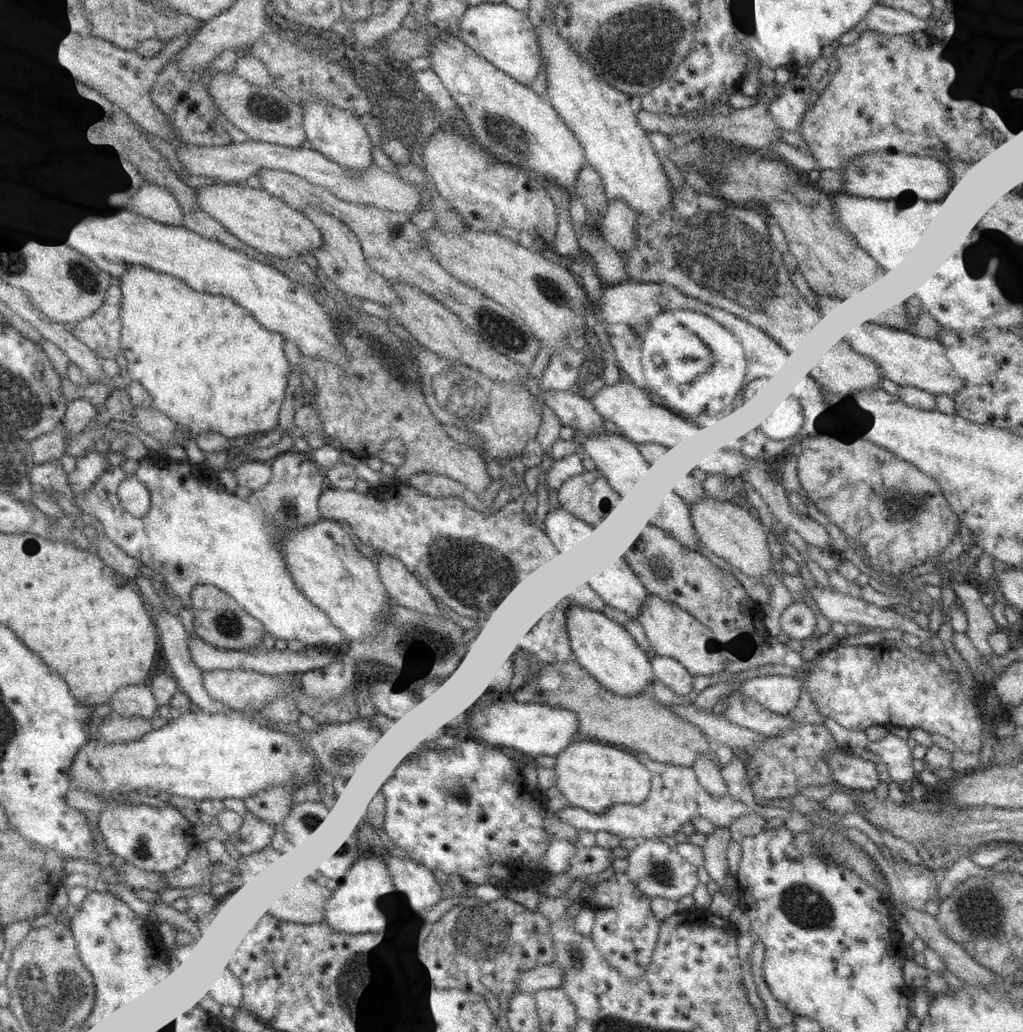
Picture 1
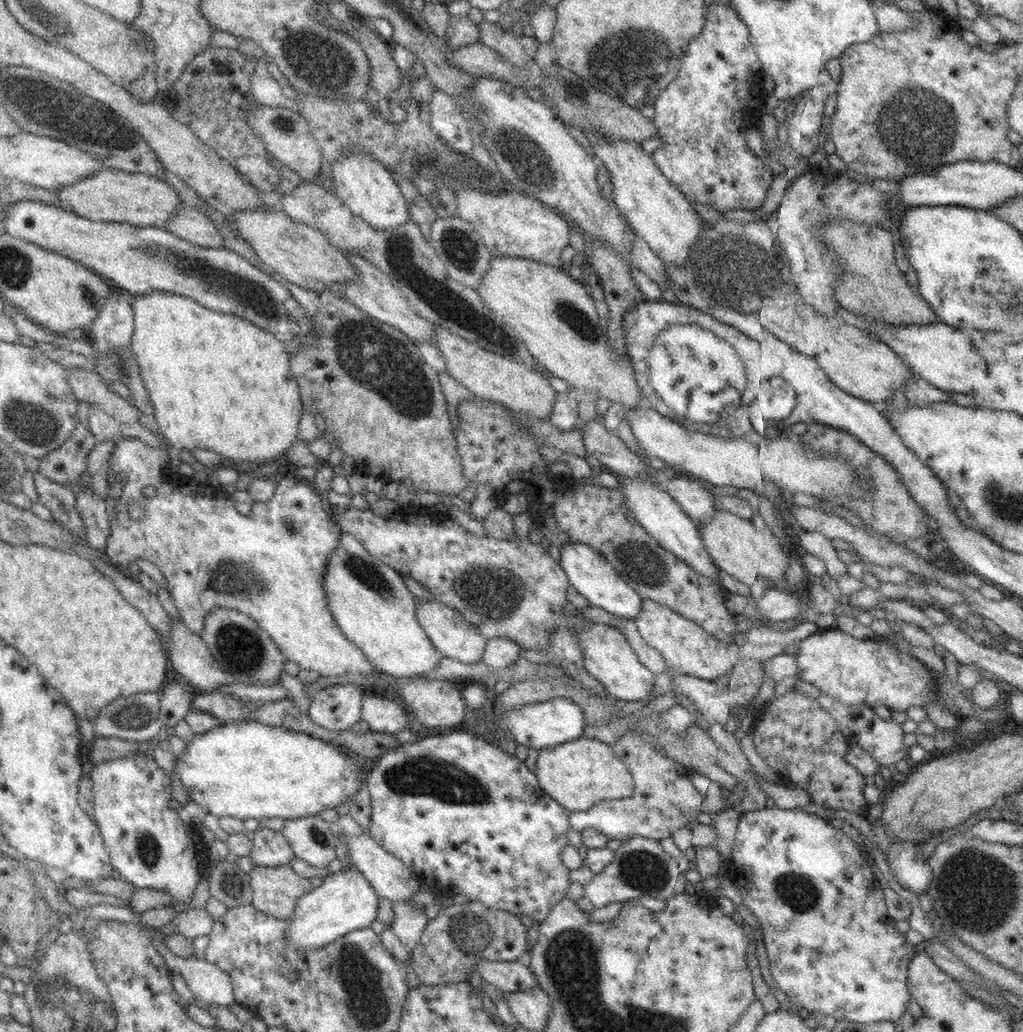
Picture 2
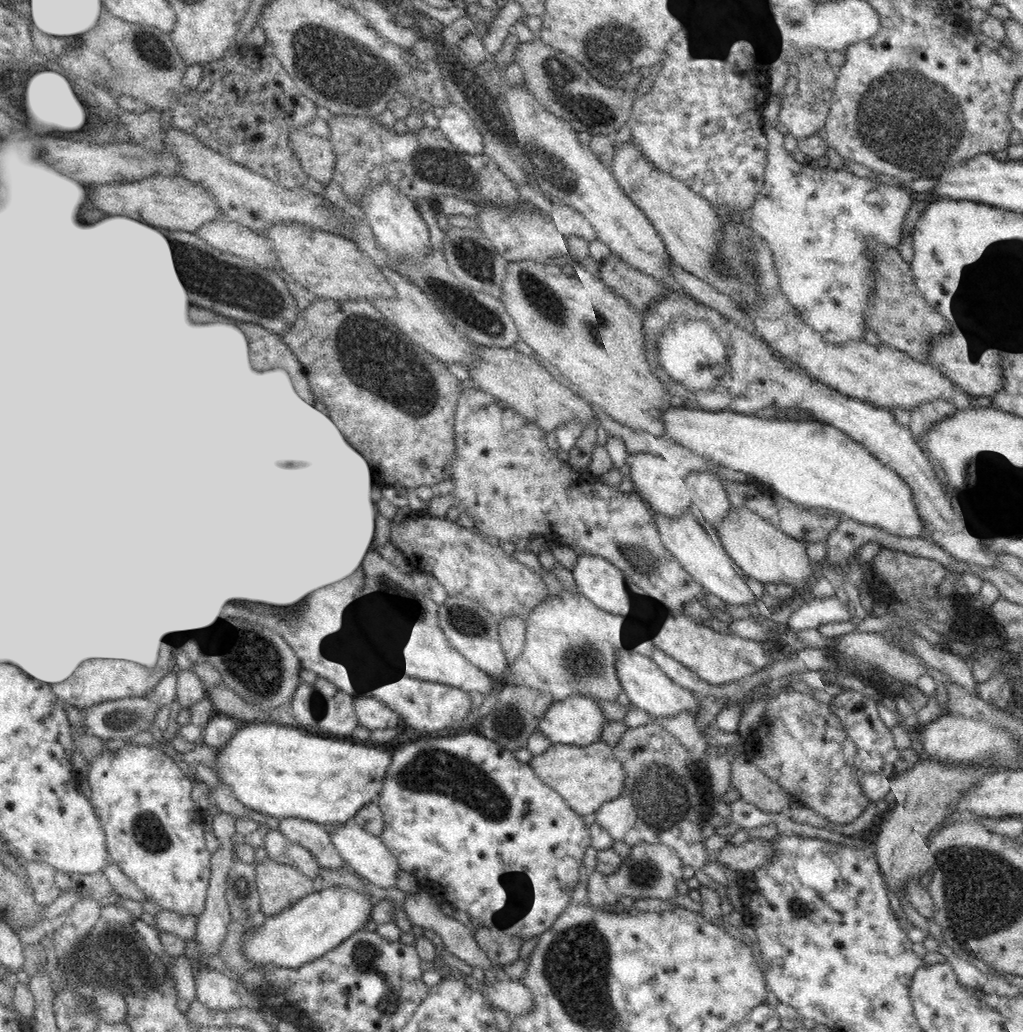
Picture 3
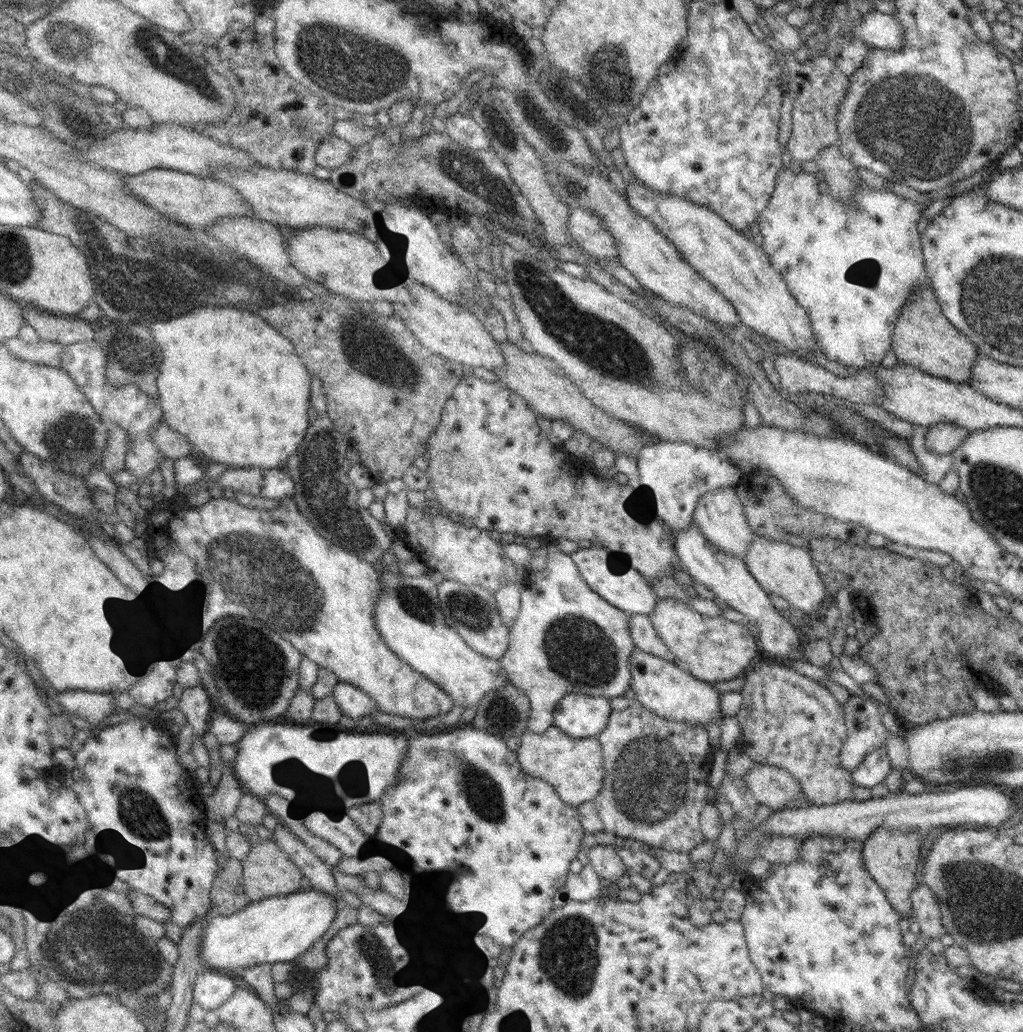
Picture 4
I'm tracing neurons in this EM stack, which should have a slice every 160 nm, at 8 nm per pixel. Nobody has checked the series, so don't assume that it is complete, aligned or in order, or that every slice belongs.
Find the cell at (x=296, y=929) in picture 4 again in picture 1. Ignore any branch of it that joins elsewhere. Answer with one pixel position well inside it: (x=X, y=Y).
(x=366, y=901)

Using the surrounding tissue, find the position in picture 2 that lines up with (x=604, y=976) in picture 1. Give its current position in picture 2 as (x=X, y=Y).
(x=597, y=979)

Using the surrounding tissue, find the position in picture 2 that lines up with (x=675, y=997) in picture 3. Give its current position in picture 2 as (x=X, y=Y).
(x=672, y=979)

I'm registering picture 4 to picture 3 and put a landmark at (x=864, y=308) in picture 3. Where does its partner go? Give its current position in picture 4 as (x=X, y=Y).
(x=869, y=318)

